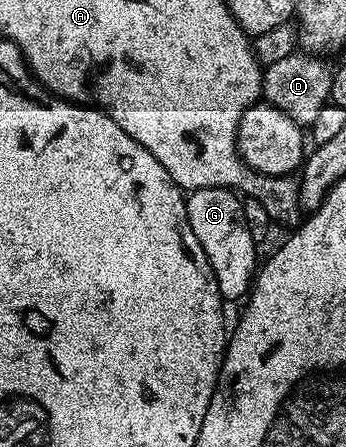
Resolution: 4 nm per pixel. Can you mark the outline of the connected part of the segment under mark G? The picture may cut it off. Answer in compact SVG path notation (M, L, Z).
M208 187L191 191L185 200L185 208L191 233L199 237L199 245L203 245L207 261L211 261L211 269L215 273L215 281L219 285L222 300L244 300L259 270L259 258L257 259L259 244L251 237L251 229L247 229L245 209L238 192L227 187Z

